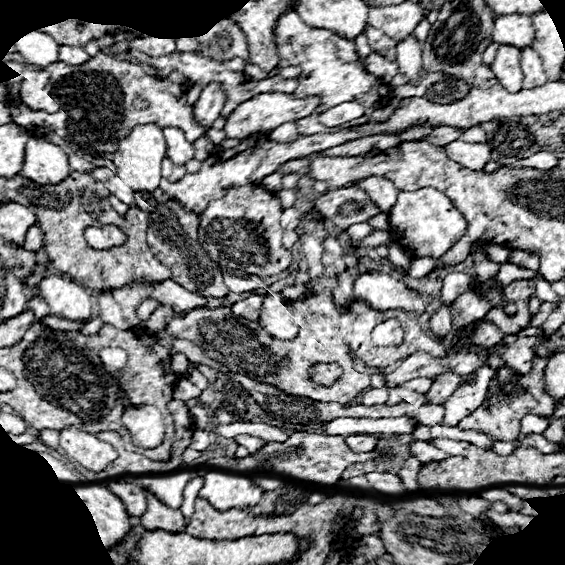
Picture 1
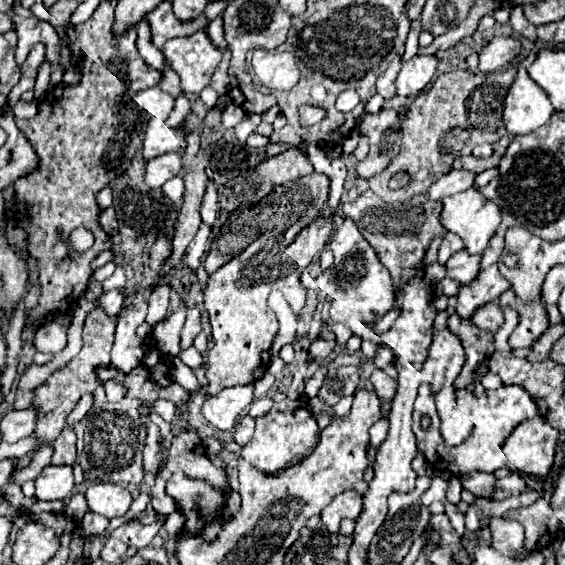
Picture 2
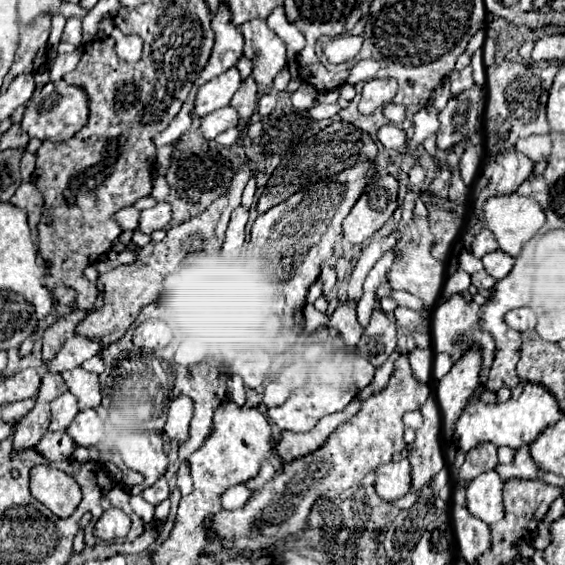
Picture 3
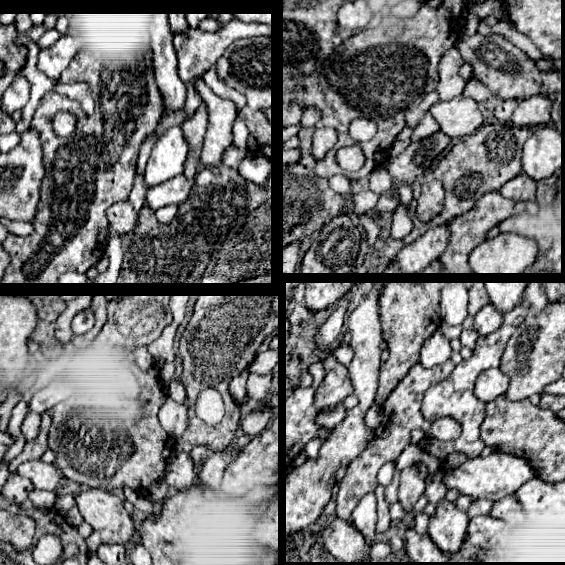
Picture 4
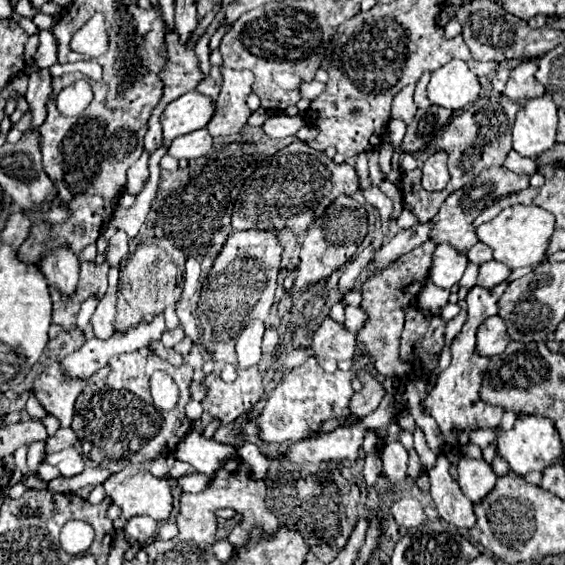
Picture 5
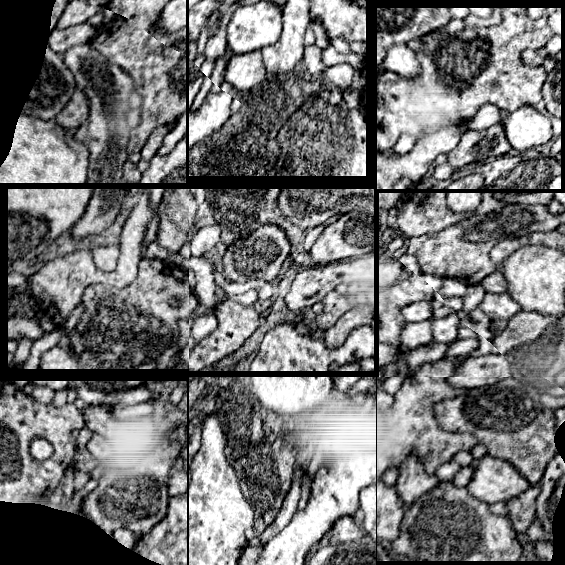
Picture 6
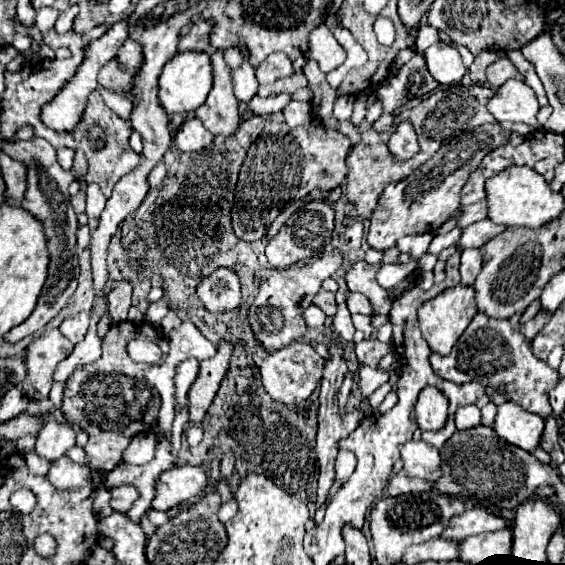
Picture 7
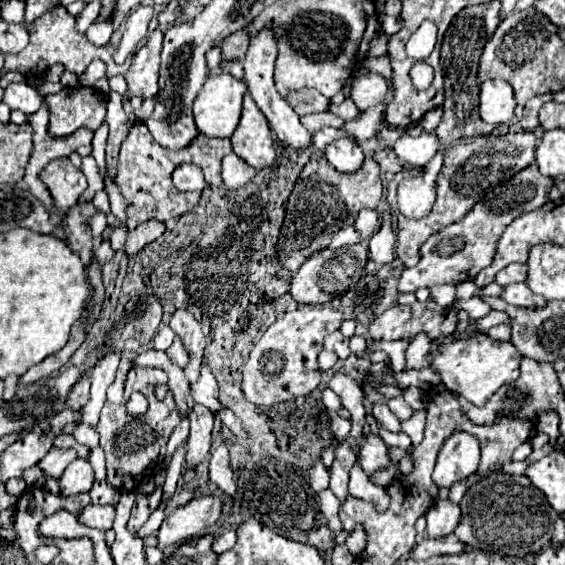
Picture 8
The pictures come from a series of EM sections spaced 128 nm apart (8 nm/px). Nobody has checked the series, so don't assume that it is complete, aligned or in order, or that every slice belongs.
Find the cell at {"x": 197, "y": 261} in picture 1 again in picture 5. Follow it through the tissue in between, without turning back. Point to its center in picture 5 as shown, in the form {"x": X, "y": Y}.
{"x": 385, "y": 294}

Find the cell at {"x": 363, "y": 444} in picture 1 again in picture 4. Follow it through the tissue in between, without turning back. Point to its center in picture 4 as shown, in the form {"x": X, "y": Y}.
{"x": 143, "y": 358}

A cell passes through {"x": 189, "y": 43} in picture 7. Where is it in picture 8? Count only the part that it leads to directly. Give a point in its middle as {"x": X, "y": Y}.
{"x": 234, "y": 49}

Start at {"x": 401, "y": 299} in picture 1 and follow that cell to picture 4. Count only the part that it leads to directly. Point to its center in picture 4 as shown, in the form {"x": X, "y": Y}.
{"x": 181, "y": 475}

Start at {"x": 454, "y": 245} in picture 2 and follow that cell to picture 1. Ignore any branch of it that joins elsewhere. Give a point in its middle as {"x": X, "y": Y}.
{"x": 169, "y": 170}

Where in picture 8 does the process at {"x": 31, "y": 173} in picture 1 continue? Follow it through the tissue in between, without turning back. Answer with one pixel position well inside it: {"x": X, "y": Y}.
{"x": 558, "y": 153}

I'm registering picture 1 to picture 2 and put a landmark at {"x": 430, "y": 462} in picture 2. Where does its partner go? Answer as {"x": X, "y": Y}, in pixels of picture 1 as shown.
{"x": 379, "y": 96}

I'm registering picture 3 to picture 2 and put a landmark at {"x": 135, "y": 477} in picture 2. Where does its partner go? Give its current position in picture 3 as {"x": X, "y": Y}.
{"x": 156, "y": 428}

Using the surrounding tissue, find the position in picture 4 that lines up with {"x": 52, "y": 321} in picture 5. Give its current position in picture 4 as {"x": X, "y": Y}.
{"x": 42, "y": 338}

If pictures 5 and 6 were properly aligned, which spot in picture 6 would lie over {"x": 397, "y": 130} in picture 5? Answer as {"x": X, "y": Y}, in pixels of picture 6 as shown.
{"x": 441, "y": 144}

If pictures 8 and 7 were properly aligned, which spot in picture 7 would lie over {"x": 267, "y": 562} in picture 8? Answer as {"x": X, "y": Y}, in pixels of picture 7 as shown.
{"x": 271, "y": 518}

